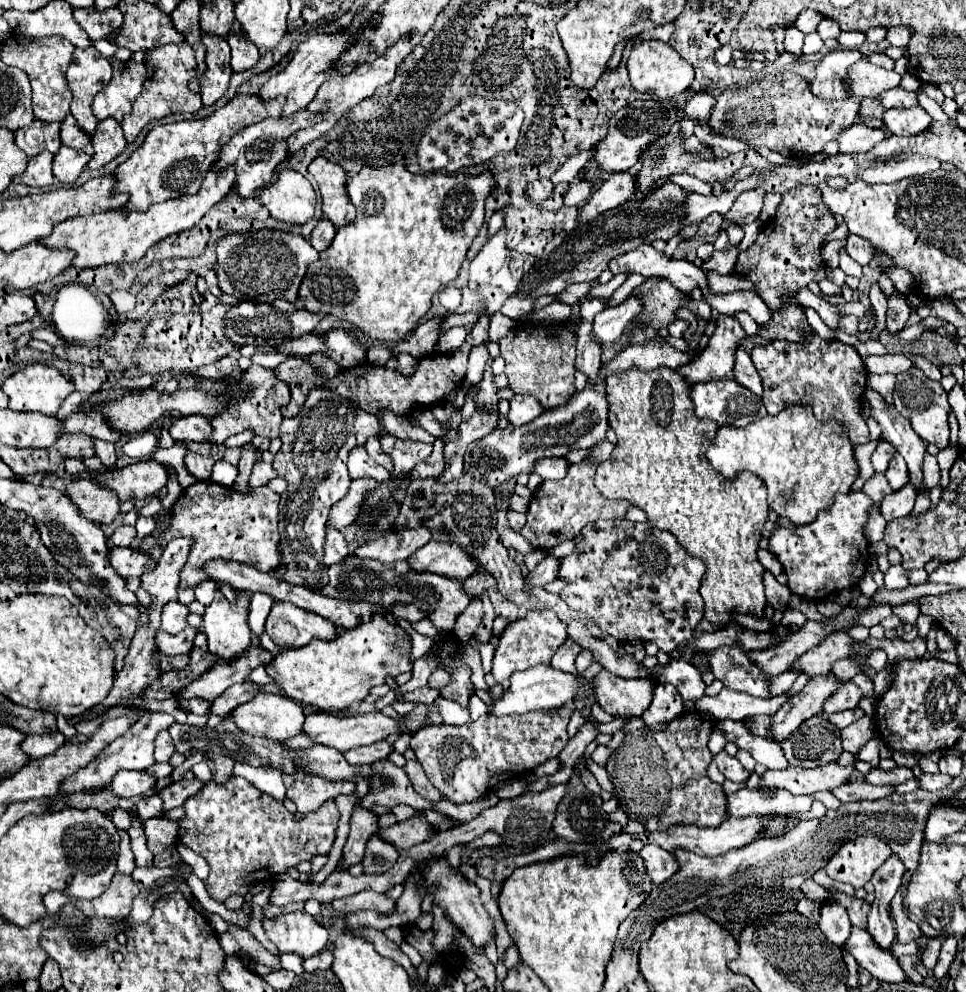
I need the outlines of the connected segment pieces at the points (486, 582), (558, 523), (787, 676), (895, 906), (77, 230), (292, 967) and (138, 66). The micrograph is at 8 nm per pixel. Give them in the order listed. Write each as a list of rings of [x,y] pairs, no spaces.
[[[477,571],[475,575],[471,575],[467,581],[465,581],[465,591],[469,597],[475,597],[475,595],[481,595],[483,591],[487,591],[489,587],[495,587],[497,581],[493,579],[491,573],[483,573],[483,571]]]
[[[579,463],[569,467],[569,475],[561,481],[543,481],[539,489],[533,493],[529,509],[527,509],[527,523],[521,529],[523,537],[535,547],[543,551],[551,551],[565,539],[571,539],[573,535],[579,535],[579,531],[597,519],[615,519],[623,517],[633,505],[627,503],[625,499],[607,499],[603,497],[595,483],[593,483],[593,473],[587,471],[589,463]]]
[[[787,669],[787,671],[783,671],[781,675],[773,677],[773,683],[777,683],[777,691],[773,691],[773,697],[775,697],[775,695],[781,695],[781,693],[785,693],[785,691],[789,691],[797,677],[799,677],[799,671],[797,671],[797,669]]]
[[[899,889],[897,895],[891,901],[891,915],[893,915],[893,921],[895,921],[895,929],[897,929],[897,941],[909,943],[909,941],[921,937],[921,929],[917,927],[917,923],[907,919],[907,915],[903,913],[903,907],[901,907],[903,897],[905,897],[905,891]]]
[[[233,167],[225,173],[213,173],[207,171],[201,189],[195,195],[183,195],[179,199],[169,199],[165,203],[157,203],[149,207],[147,211],[133,211],[133,215],[121,215],[121,209],[97,213],[97,215],[85,215],[85,217],[73,217],[61,221],[49,237],[39,239],[39,243],[47,249],[71,249],[75,251],[75,257],[71,261],[71,267],[75,269],[97,269],[101,265],[119,265],[119,263],[137,263],[145,257],[147,249],[165,237],[173,233],[181,233],[185,229],[191,229],[199,219],[215,205],[219,203],[231,189],[235,181]]]
[[[277,953],[277,957],[279,957],[283,969],[289,969],[289,971],[293,971],[297,975],[303,973],[303,967],[301,967],[303,959],[299,955],[295,955],[295,953]]]
[[[111,61],[113,79],[109,85],[99,91],[93,99],[93,115],[103,121],[113,117],[115,121],[123,121],[123,117],[131,111],[135,97],[141,93],[143,83],[147,79],[147,71],[143,63],[119,63]]]

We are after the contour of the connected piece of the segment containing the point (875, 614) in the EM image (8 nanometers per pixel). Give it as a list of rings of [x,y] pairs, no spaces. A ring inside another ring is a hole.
[[[879,605],[879,607],[873,607],[873,609],[867,609],[865,615],[861,615],[861,621],[857,621],[859,625],[865,625],[865,627],[873,627],[877,625],[881,619],[889,617],[893,611],[889,605]]]

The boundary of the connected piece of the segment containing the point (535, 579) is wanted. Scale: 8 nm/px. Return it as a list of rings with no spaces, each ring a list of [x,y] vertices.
[[[551,553],[545,555],[545,559],[535,567],[535,571],[531,571],[527,575],[527,585],[533,587],[533,585],[545,585],[545,583],[551,583],[555,581],[559,575],[559,559]]]

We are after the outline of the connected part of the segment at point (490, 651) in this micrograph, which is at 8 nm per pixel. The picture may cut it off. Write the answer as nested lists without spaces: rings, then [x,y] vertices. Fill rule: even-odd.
[[[470,639],[469,643],[479,651],[484,672],[486,673],[491,672],[492,660],[495,653],[495,646],[493,645],[493,643],[492,642],[475,643],[473,639]]]

